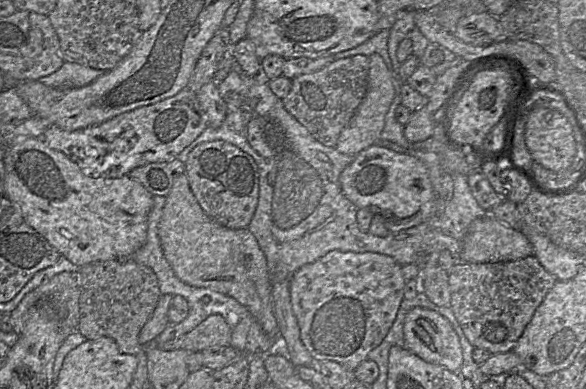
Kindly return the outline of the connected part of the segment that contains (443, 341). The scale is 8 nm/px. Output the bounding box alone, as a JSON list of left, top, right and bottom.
[404,307,463,372]

